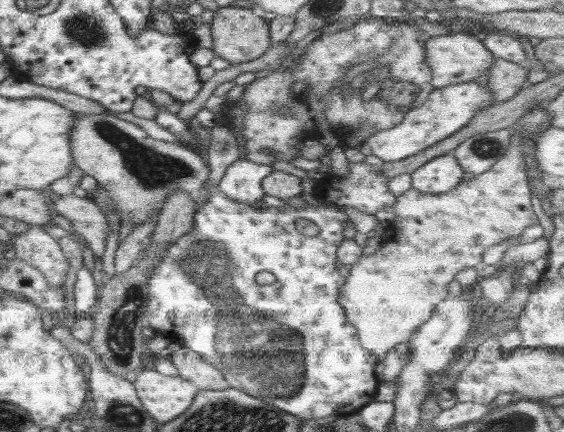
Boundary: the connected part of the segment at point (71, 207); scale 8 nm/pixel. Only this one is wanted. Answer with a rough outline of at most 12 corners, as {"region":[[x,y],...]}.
{"region":[[53,197],[52,213],[69,219],[101,258],[108,221],[93,200]]}

